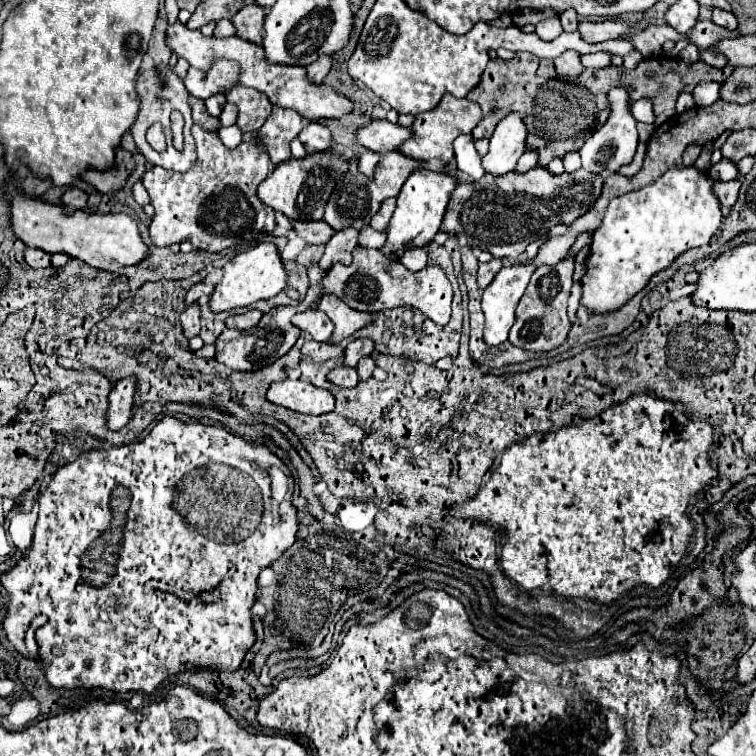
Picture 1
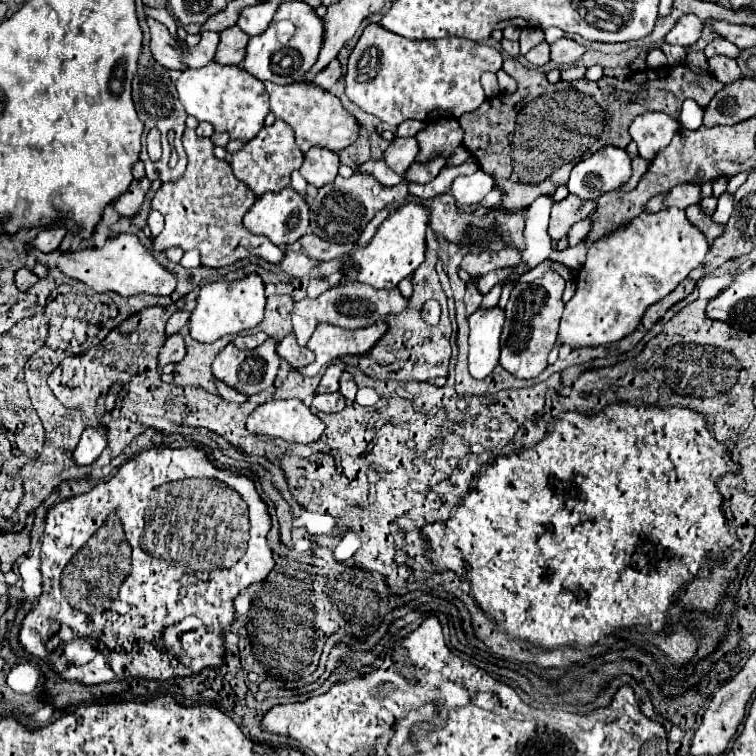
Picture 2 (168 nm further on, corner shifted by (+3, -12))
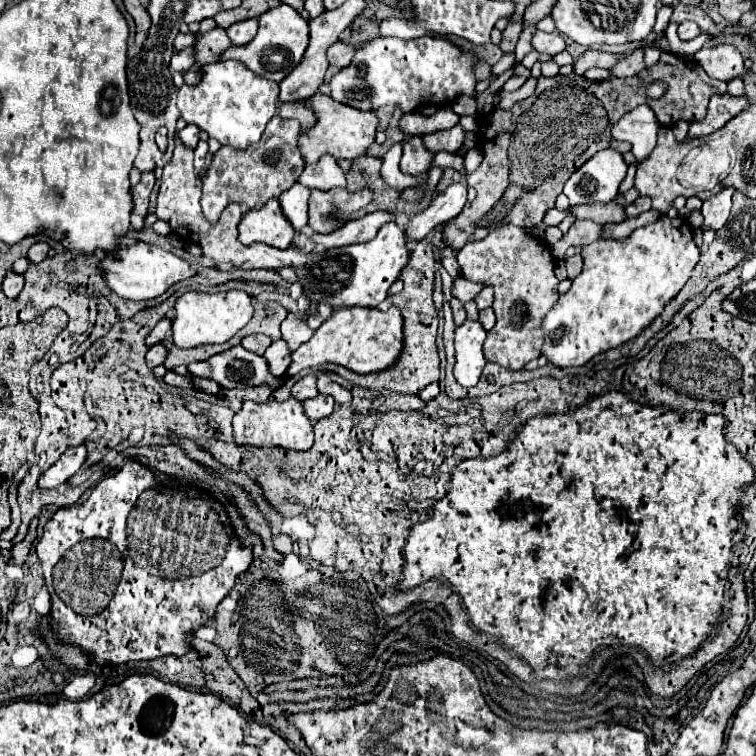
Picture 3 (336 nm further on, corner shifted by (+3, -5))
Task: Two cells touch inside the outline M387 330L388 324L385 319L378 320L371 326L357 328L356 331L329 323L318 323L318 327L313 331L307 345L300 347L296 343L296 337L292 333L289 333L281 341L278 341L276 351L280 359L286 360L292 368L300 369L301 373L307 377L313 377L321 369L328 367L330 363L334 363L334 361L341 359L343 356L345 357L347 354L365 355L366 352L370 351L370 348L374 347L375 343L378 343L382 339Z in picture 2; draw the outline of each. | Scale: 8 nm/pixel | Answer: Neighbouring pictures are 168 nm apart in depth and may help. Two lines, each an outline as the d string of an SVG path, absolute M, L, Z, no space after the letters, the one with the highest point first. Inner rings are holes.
M385 319L378 320L371 326L357 328L356 331L329 323L318 323L318 327L315 328L306 345L315 352L316 358L313 363L300 371L307 377L313 377L321 369L347 354L365 355L375 343L382 339L387 330L388 324Z
M289 333L276 345L280 359L286 360L292 368L303 369L315 360L315 352L311 351L307 346L296 343L296 337Z

